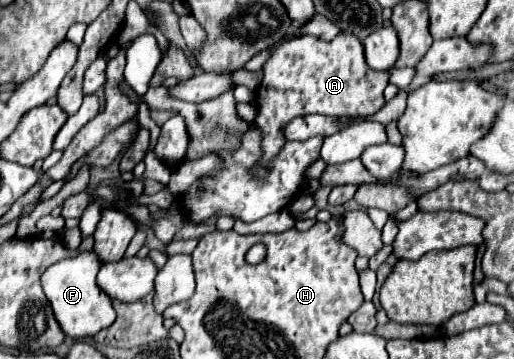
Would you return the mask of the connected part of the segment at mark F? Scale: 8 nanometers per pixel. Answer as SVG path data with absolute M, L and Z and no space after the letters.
M91 249L91 251L81 251L65 261L53 263L41 275L41 285L51 301L57 323L69 337L93 337L115 321L115 309L111 305L111 297L105 295L95 281L99 269L101 269L101 261Z

